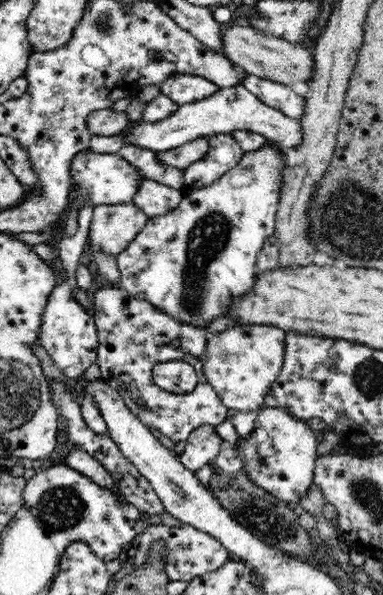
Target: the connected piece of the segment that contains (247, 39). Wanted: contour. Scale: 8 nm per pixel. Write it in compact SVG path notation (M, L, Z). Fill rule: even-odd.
M228 24L222 29L222 43L224 43L224 56L245 74L261 79L274 81L289 87L296 82L309 82L315 78L315 57L300 43L292 43L289 39L277 35L267 35L254 28L244 26L231 26Z

